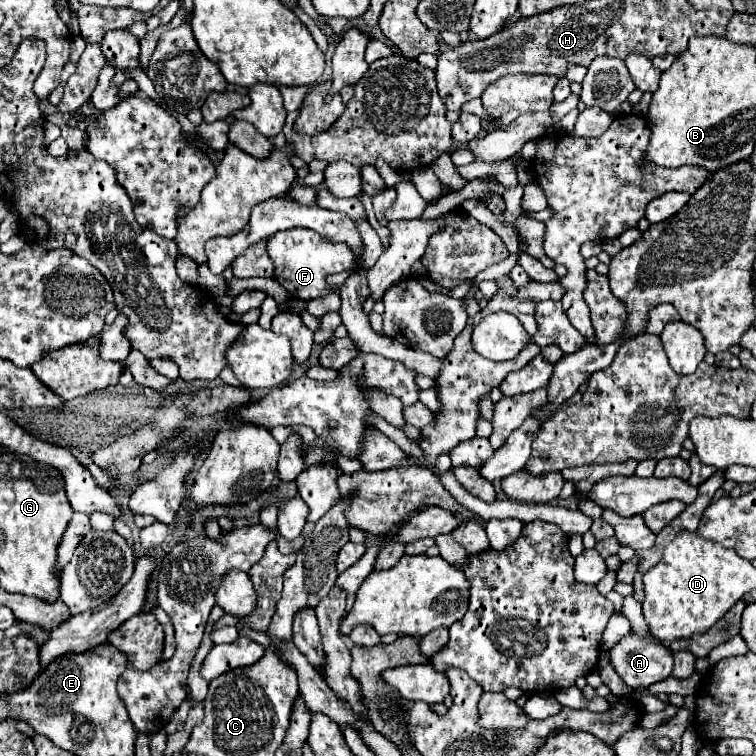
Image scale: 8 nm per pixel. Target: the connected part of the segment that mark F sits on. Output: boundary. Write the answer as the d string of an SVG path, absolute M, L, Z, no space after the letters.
M291 228L291 230L283 230L271 236L267 240L267 254L275 264L273 280L277 280L293 298L301 298L301 300L311 300L311 298L329 294L325 278L329 274L349 270L351 262L355 260L355 256L347 250L345 244L333 244L325 240L321 234L317 234L315 230L307 230L307 228Z

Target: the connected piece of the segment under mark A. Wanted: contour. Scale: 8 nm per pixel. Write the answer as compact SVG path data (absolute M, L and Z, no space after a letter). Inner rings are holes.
M629 634L623 640L619 640L613 650L611 650L611 664L615 668L615 672L621 676L621 680L631 688L649 688L649 684L661 682L667 676L671 676L671 668L673 668L673 658L671 658L671 650L667 646L659 646L655 642L647 642L641 636Z

